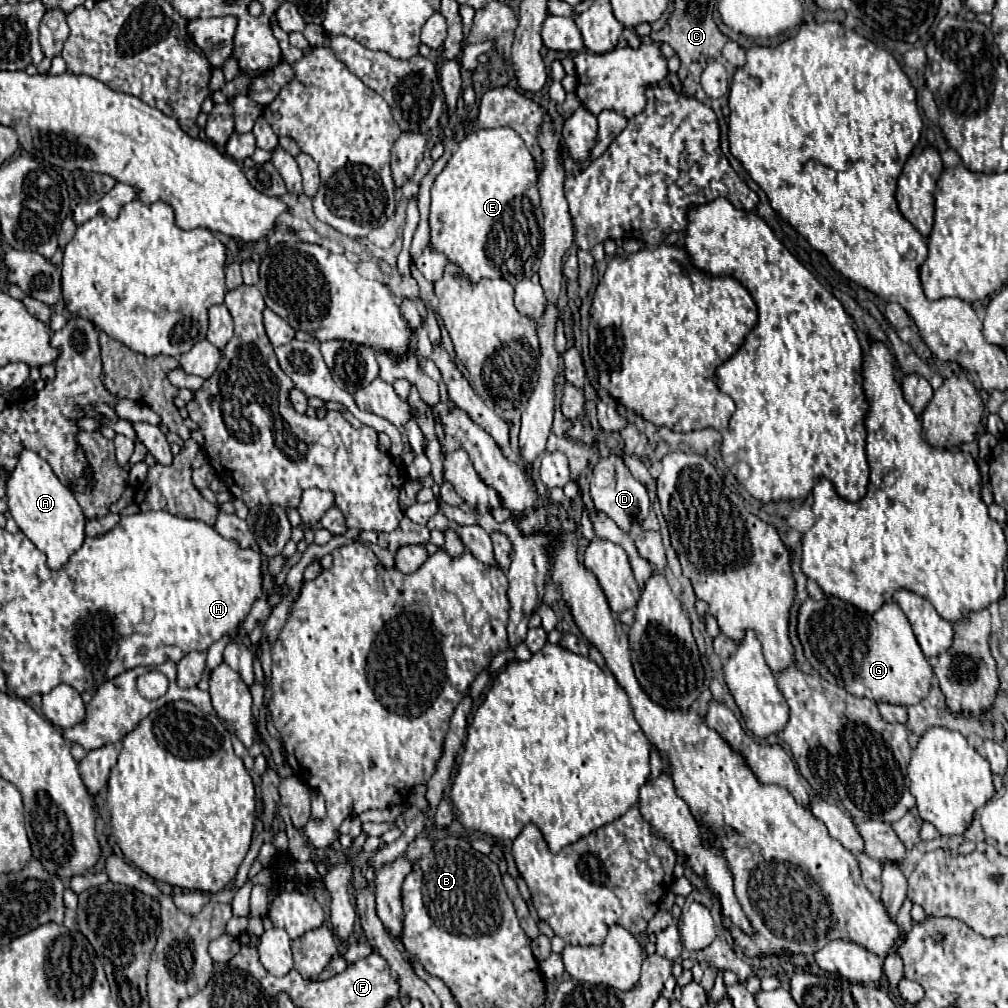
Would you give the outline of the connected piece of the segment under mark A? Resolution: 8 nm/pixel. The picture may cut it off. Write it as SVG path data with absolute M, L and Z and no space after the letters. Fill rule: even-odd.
M22 451L16 469L10 473L6 483L8 509L18 523L20 531L48 557L50 569L62 569L66 561L82 547L86 539L84 525L86 517L74 499L74 493L60 483L50 465L42 461L34 451Z

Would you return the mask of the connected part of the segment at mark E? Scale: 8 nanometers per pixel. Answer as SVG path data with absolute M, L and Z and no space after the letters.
M510 127L470 133L432 185L432 249L458 265L472 285L482 279L506 279L510 285L530 279L542 257L542 209L536 183L534 159L518 133Z

